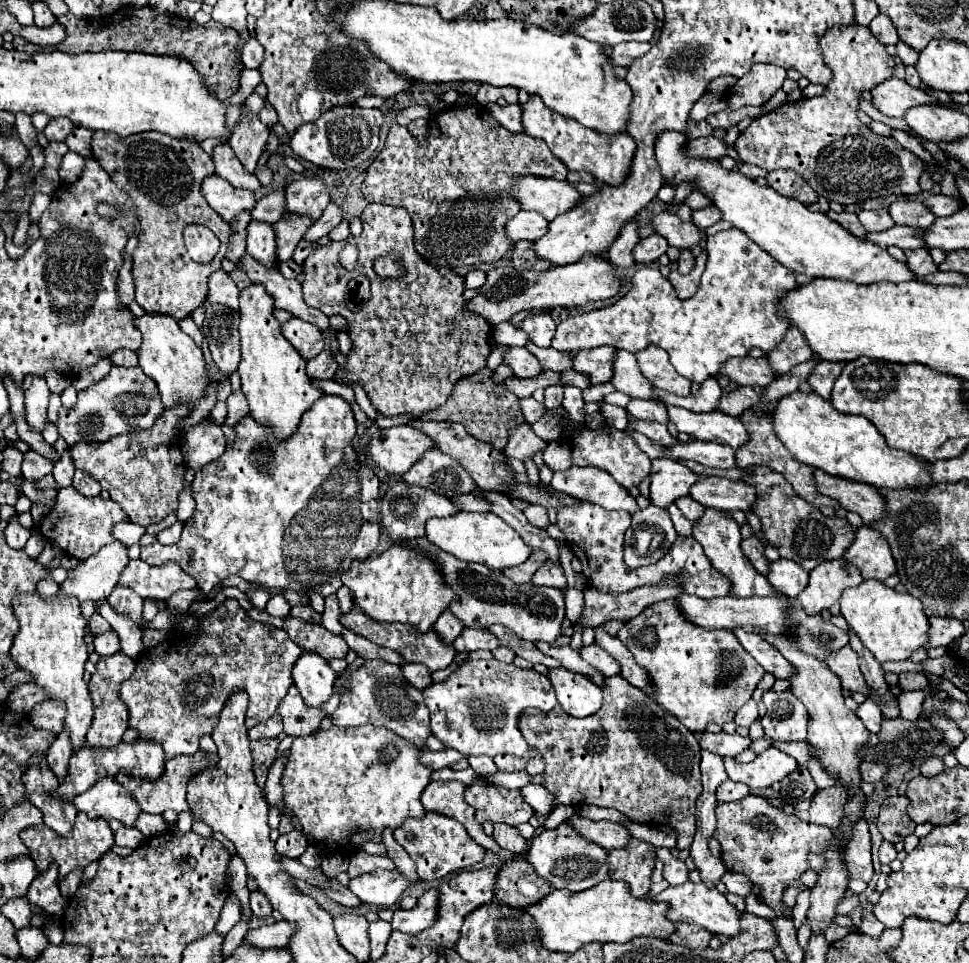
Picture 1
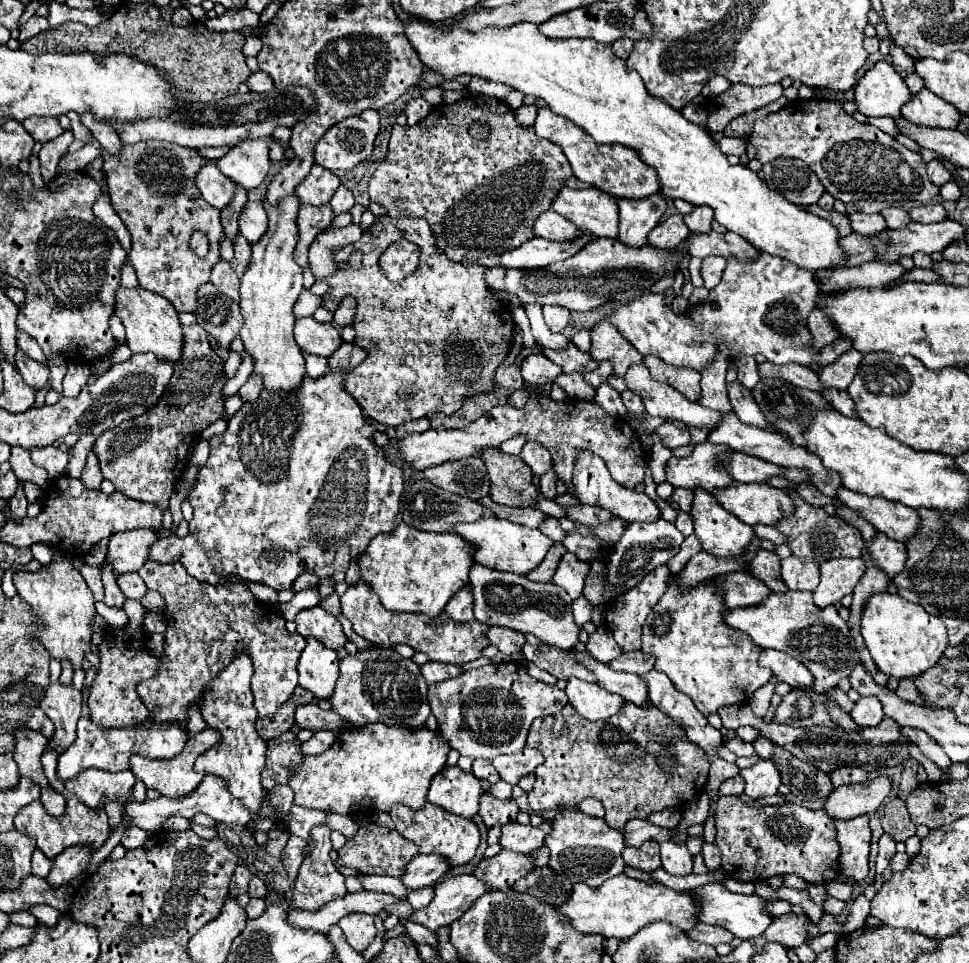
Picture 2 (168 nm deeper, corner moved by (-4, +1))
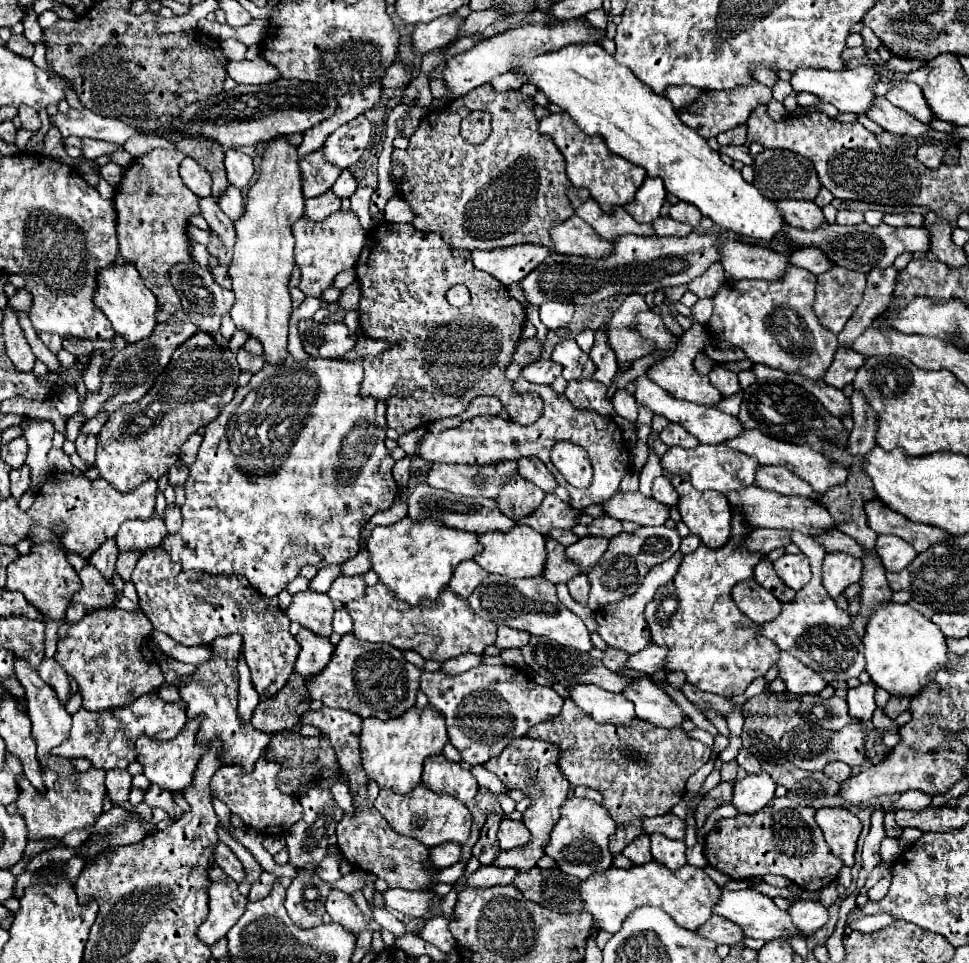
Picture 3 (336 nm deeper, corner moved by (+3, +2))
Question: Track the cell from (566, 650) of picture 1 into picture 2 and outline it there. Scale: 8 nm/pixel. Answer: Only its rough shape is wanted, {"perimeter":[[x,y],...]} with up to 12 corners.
{"perimeter":[[585,653],[575,659],[597,675],[599,685],[635,705],[649,703],[641,675],[613,671]]}

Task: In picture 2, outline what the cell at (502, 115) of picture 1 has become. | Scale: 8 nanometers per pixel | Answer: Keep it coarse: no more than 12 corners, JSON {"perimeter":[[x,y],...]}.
{"perimeter":[[523,105],[515,111],[519,125],[533,125],[537,105]]}

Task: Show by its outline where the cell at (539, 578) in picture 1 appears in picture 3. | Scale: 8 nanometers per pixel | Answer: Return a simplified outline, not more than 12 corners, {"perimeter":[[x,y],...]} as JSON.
{"perimeter":[[586,536],[568,546],[568,560],[588,574],[608,540]]}

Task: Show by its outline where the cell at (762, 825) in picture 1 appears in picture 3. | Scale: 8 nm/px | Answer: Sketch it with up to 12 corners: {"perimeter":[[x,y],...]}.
{"perimeter":[[772,798],[718,820],[704,856],[732,880],[820,890],[844,864],[814,808]]}

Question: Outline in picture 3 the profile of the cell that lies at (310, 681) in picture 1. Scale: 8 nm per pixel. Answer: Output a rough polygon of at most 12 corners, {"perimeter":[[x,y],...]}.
{"perimeter":[[300,628],[294,670],[304,680],[330,664],[334,646]]}

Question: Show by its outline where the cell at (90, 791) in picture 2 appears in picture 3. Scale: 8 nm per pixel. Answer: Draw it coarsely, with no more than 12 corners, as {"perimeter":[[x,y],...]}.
{"perimeter":[[24,660],[16,678],[26,690],[40,766],[60,780],[78,770],[52,748],[69,734],[70,714]]}

